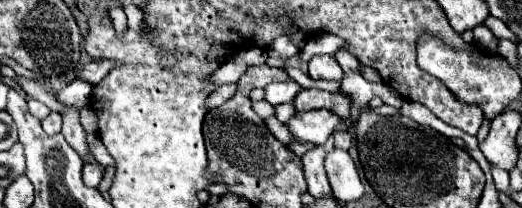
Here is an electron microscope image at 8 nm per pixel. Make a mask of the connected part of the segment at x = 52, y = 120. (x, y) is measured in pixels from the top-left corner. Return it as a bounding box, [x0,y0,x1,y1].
[41,112,61,134]

